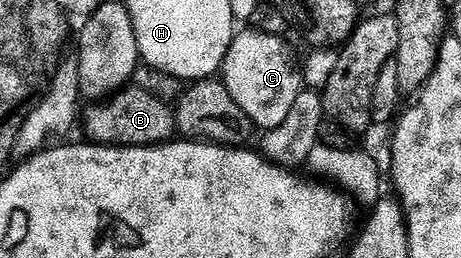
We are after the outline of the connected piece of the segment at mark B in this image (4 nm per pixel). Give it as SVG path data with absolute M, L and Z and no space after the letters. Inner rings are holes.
M128 87L120 89L110 99L102 103L95 103L90 106L91 110L86 110L85 116L81 121L81 129L87 132L86 140L97 145L118 145L122 148L145 147L146 145L165 145L176 136L177 126L175 123L175 110L168 102L156 99L149 95L141 87Z

